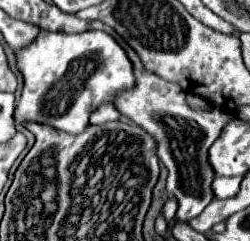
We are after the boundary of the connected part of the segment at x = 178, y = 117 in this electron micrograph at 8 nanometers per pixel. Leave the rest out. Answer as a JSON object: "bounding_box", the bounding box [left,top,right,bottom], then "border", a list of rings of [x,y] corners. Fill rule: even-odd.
{"bounding_box":[112,40,232,222],"border":[[[118,40],[118,44],[130,56],[130,62],[134,66],[136,84],[128,90],[116,92],[116,98],[114,98],[112,104],[118,108],[118,112],[122,116],[128,116],[134,124],[138,124],[148,134],[152,134],[152,138],[156,138],[158,158],[168,168],[166,190],[172,196],[176,196],[176,200],[178,200],[176,218],[180,222],[188,222],[188,220],[196,218],[202,212],[202,208],[208,206],[210,200],[214,198],[212,188],[210,188],[214,172],[208,166],[206,156],[208,156],[210,144],[218,138],[220,130],[224,128],[224,124],[232,116],[228,116],[226,112],[220,112],[218,108],[214,108],[210,112],[192,110],[186,104],[184,92],[180,92],[180,88],[176,88],[176,84],[168,84],[166,80],[160,80],[158,76],[152,76],[152,72],[144,70],[144,66],[140,64],[140,58],[132,52],[132,48],[126,48],[124,40],[122,42]]]}

